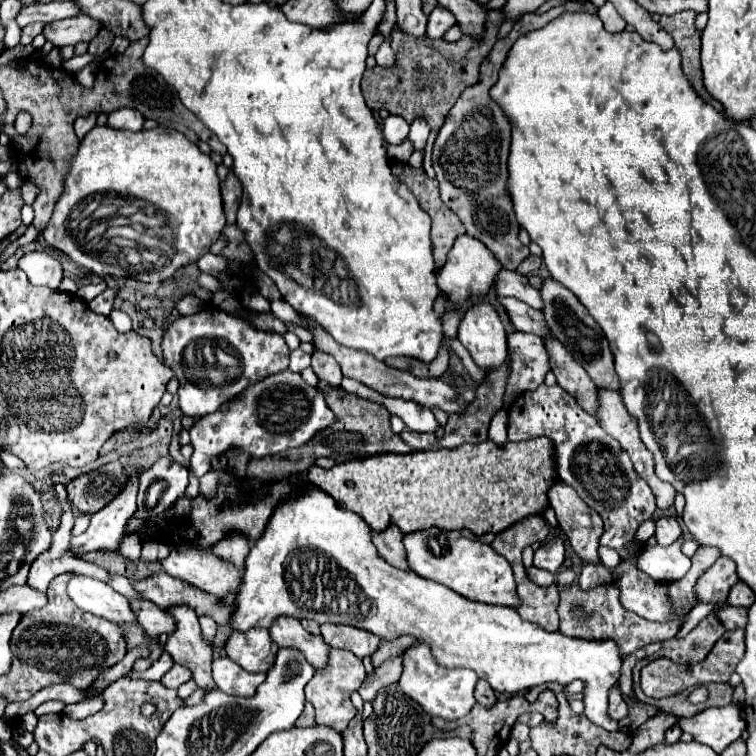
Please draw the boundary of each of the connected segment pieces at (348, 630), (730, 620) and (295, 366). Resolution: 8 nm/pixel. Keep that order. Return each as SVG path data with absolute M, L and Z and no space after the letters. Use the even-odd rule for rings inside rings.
M334 624L322 626L322 638L326 640L328 646L350 650L358 658L372 656L382 642L378 636L374 636L366 630L358 630L354 626L334 626Z
M724 606L718 612L720 622L724 624L726 630L736 630L736 628L744 628L748 622L748 608L732 608L732 606Z
M300 348L298 350L292 350L292 354L290 354L290 366L288 368L292 372L302 372L308 366L310 366L310 354L302 352Z

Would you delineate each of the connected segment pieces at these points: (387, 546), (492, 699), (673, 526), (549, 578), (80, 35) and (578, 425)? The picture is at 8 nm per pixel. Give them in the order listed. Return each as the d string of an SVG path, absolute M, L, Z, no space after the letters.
M388 526L382 532L374 532L372 534L372 542L378 548L378 554L392 566L408 570L408 562L406 562L406 552L402 550L402 532L398 530L398 526Z
M478 680L478 686L476 686L474 694L476 694L476 700L478 700L482 706L494 706L494 704L498 702L494 690L490 690L490 686L486 686L486 682L482 682L482 680Z
M662 516L662 518L656 520L656 532L654 532L654 538L658 540L660 546L672 544L680 534L682 534L680 524L678 524L678 520L674 520L672 516Z
M536 566L528 568L528 578L530 578L534 584L538 584L538 586L550 586L550 584L554 584L554 574L550 574L550 572L546 572L546 570L540 570L540 568L536 568Z
M78 14L78 16L66 18L66 20L56 20L56 22L46 24L42 34L54 46L68 46L68 44L74 46L82 40L90 42L98 34L100 28L102 26L98 26L98 22L94 22L92 18L88 18L84 14Z
M542 384L536 390L522 392L508 410L508 440L520 442L534 436L550 436L558 458L558 476L602 516L604 534L600 544L618 550L624 558L626 542L632 542L636 528L658 510L654 492L638 478L628 454L622 452L618 442L602 432L598 422L558 384Z

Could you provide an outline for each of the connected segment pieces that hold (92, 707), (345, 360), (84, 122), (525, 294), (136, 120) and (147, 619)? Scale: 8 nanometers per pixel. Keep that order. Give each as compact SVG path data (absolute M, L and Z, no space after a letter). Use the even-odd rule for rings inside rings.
M101 695L95 696L94 700L86 700L86 702L78 702L78 704L72 704L72 706L66 706L64 708L64 714L74 718L74 720L82 720L94 712L98 712L104 705L104 700Z
M298 314L298 316L306 322L308 330L312 332L316 350L322 350L322 352L332 354L332 356L338 360L338 364L340 364L340 368L342 368L342 374L344 374L346 378L358 380L358 382L366 384L368 388L378 390L380 394L386 394L386 396L398 396L398 398L404 398L404 400L414 400L414 402L418 402L418 404L422 404L422 406L428 406L428 408L440 406L446 414L462 412L462 410L466 408L466 404L462 404L462 402L456 400L456 394L458 394L458 392L454 390L452 384L442 382L440 378L418 378L418 376L414 376L414 374L408 374L406 370L390 368L390 366L386 366L384 362L372 358L372 354L368 354L368 352L364 352L364 350L354 350L354 348L346 348L346 346L338 344L314 318L304 316L304 314Z
M92 112L92 114L88 114L88 116L80 116L80 118L74 122L76 136L82 138L86 132L90 132L90 130L96 126L96 118L98 118L96 112Z
M502 268L498 274L496 274L496 294L498 296L514 296L514 298L520 298L522 302L526 302L528 306L540 310L542 308L542 300L540 300L540 294L536 288L532 288L528 284L528 278L518 274L518 272L512 272L512 270L506 270Z
M122 108L122 110L110 112L110 116L108 116L108 126L138 132L138 130L142 130L142 126L144 126L144 116L142 116L142 112L138 112L138 110L126 110L126 108Z
M134 600L130 602L132 612L136 614L136 620L140 622L140 626L146 630L148 636L160 636L160 634L170 634L174 630L174 622L170 616L166 616L166 612L156 606L150 600Z

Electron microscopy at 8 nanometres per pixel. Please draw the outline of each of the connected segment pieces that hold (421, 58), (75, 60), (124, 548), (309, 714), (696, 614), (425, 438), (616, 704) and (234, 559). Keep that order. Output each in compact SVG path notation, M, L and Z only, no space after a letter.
M490 10L486 14L486 22L484 22L484 32L474 38L474 36L464 36L460 38L458 42L450 44L450 42L444 42L444 40L430 40L426 36L422 38L416 38L416 36L408 36L404 32L394 32L394 42L392 42L392 48L396 52L396 68L372 68L372 70L366 70L364 72L364 78L362 78L362 94L366 98L366 104L370 108L386 108L390 114L398 114L398 116L404 116L408 122L412 122L416 116L420 118L426 118L428 124L432 128L436 126L442 126L444 122L444 116L448 114L448 110L454 106L454 102L458 100L458 96L462 94L464 88L468 88L470 84L478 82L478 68L482 64L482 58L486 58L488 50L494 46L496 42L496 36L498 36L498 28L502 24L502 16L498 10Z
M86 53L79 56L74 56L71 59L64 60L62 67L69 73L75 74L83 69L86 65L91 63L94 59L94 55Z
M130 534L128 538L124 538L122 542L120 542L120 552L122 552L122 556L126 556L126 558L130 558L130 560L138 560L140 558L140 540L138 540L138 536L136 534Z
M306 702L302 714L297 719L295 726L296 727L311 727L316 725L315 722L315 710L313 706Z
M699 604L695 606L690 613L687 615L687 618L684 622L684 625L681 627L679 632L676 635L676 638L681 639L690 630L695 628L701 620L703 620L710 612L714 610L714 607L716 608L717 605L715 604Z
M404 430L402 440L412 448L412 450L438 450L440 442L434 434L426 434L426 432L412 432L412 430Z
M618 684L610 690L608 698L610 698L610 706L608 706L608 714L610 714L610 718L612 718L612 720L616 720L616 722L624 720L624 718L628 716L628 704L624 702L622 692L620 692L620 686L618 686Z
M230 530L224 538L220 538L216 544L212 544L208 550L226 562L232 562L242 576L244 562L250 552L250 538L238 530Z

